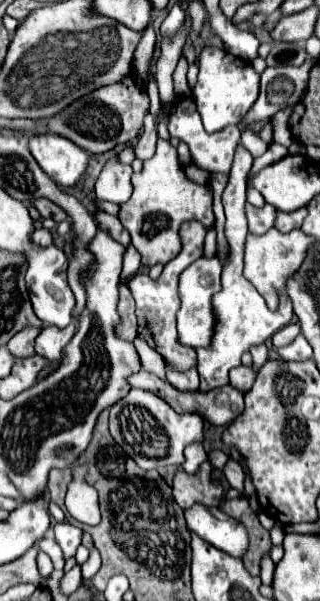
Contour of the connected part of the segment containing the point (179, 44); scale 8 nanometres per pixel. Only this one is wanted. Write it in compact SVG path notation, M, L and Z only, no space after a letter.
M181 28L175 38L171 38L169 42L167 40L161 42L161 54L159 54L159 60L155 62L155 80L157 80L157 86L159 86L161 104L171 102L173 96L175 96L173 70L177 66L177 60L181 56L185 40L187 40L187 32L185 32L185 28Z

